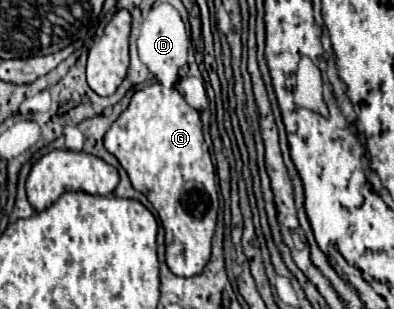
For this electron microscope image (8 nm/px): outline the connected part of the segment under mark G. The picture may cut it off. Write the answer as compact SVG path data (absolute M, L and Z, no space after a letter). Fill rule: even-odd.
M153 83L133 93L129 107L105 133L105 149L117 157L121 167L127 171L133 189L141 191L157 211L165 227L165 259L169 269L179 277L199 275L211 255L211 237L217 223L217 187L215 167L209 149L203 141L199 111L193 109L177 89L161 87Z

